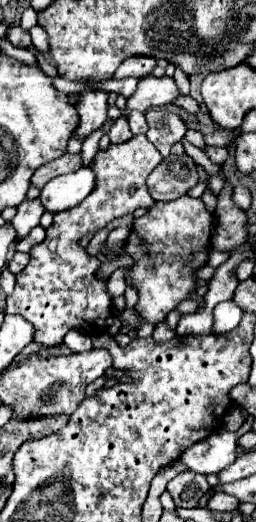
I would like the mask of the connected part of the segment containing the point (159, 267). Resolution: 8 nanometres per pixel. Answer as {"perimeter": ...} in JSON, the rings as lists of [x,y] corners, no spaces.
{"perimeter":[[[182,196],[172,202],[156,202],[142,218],[136,218],[134,226],[130,230],[130,236],[124,240],[124,244],[120,248],[110,248],[108,244],[104,244],[104,248],[100,250],[102,254],[112,254],[116,258],[122,254],[128,254],[132,258],[130,264],[134,264],[134,266],[126,278],[126,284],[138,290],[138,302],[136,302],[134,310],[138,312],[142,322],[150,322],[150,324],[164,322],[166,316],[172,310],[176,310],[176,306],[182,300],[190,298],[190,294],[196,290],[196,272],[208,262],[210,238],[212,238],[214,228],[216,228],[216,216],[206,210],[204,202],[200,198]]]}

